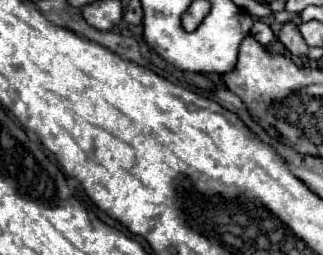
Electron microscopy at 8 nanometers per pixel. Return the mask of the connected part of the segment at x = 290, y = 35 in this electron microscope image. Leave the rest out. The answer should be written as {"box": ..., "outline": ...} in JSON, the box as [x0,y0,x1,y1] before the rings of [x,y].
{"box":[279,22,307,56],"outline":[[[287,22],[283,24],[281,32],[279,32],[279,40],[283,42],[283,46],[293,54],[293,56],[307,56],[307,44],[299,32],[299,26],[295,22]]]}

